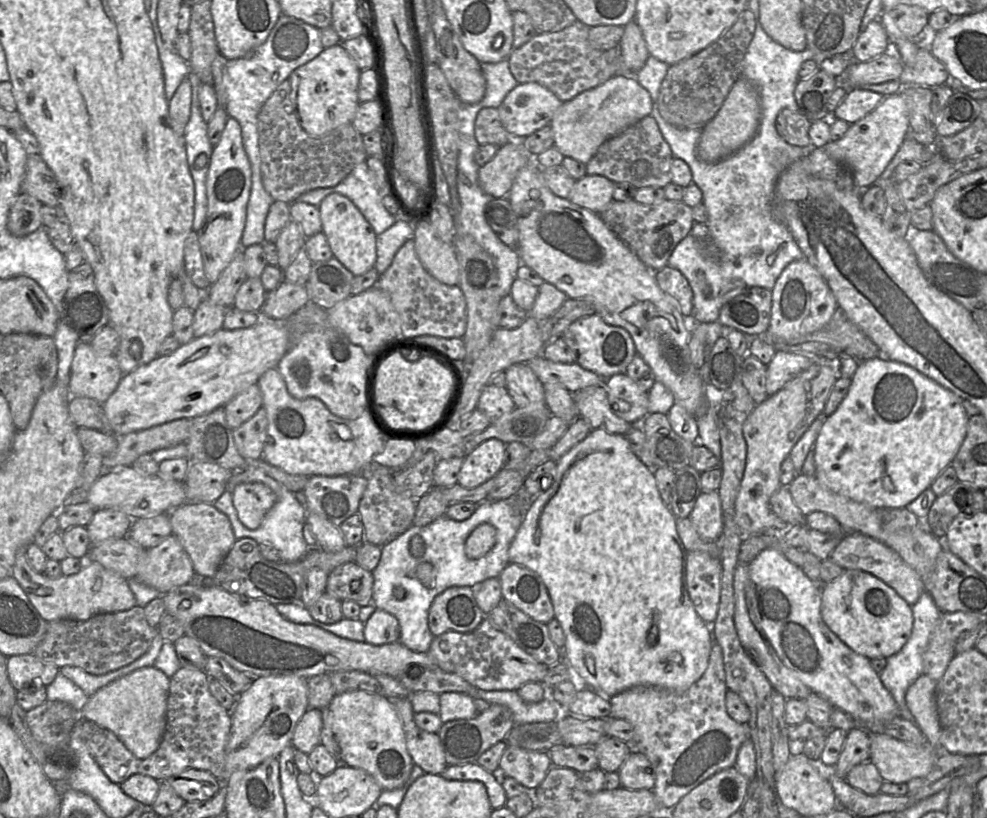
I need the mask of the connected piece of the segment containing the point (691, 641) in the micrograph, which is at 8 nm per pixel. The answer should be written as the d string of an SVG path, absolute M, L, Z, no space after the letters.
M592 429L584 440L576 444L571 450L569 450L557 461L556 474L551 487L543 493L541 493L540 495L538 495L528 506L527 511L523 517L522 524L519 527L516 536L514 537L508 549L509 563L516 563L520 566L529 568L530 570L536 572L541 577L543 583L545 584L548 590L554 609L554 618L556 618L561 624L561 627L565 635L565 644L562 650L562 660L566 661L569 664L574 677L580 683L585 685L585 687L590 688L607 698L610 698L625 690L638 686L655 686L660 688L666 688L676 692L683 692L687 690L691 685L693 685L696 681L698 681L706 671L712 650L713 626L709 626L711 623L705 623L703 619L697 614L693 602L690 599L687 588L687 554L688 551L686 550L677 531L676 517L673 515L671 509L663 502L661 498L653 469L650 469L649 467L644 465L632 452L630 445L627 439L625 438L625 435L611 434L602 429Z

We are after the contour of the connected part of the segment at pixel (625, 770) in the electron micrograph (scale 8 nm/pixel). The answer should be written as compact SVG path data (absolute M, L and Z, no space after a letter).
M631 751L618 770L620 787L653 790L656 774L650 760L641 752Z

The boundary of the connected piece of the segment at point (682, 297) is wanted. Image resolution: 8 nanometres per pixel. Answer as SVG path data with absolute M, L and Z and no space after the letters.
M664 267L656 272L659 287L679 305L685 318L691 318L693 313L693 290L686 277L675 268Z

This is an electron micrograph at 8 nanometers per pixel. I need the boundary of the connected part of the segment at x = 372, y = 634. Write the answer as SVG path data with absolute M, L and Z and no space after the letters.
M376 609L364 624L365 641L372 645L384 645L399 640L398 620L390 613Z

